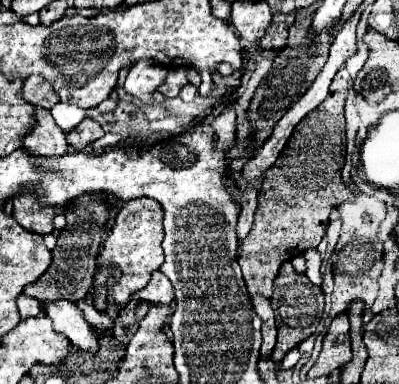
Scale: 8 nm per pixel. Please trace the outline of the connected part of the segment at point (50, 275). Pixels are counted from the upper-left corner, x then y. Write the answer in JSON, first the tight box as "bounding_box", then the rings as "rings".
{"bounding_box":[24,194,112,304],"rings":[[[82,194],[80,198],[76,198],[76,206],[66,208],[68,226],[66,230],[60,232],[56,250],[52,250],[52,266],[40,276],[38,282],[24,288],[26,296],[32,296],[42,304],[56,302],[62,298],[70,302],[78,302],[86,298],[92,286],[94,272],[96,272],[96,260],[98,260],[100,246],[102,246],[106,220],[112,210],[112,204],[106,200],[106,196],[104,194],[100,196],[102,200],[94,200],[92,194]]]}

